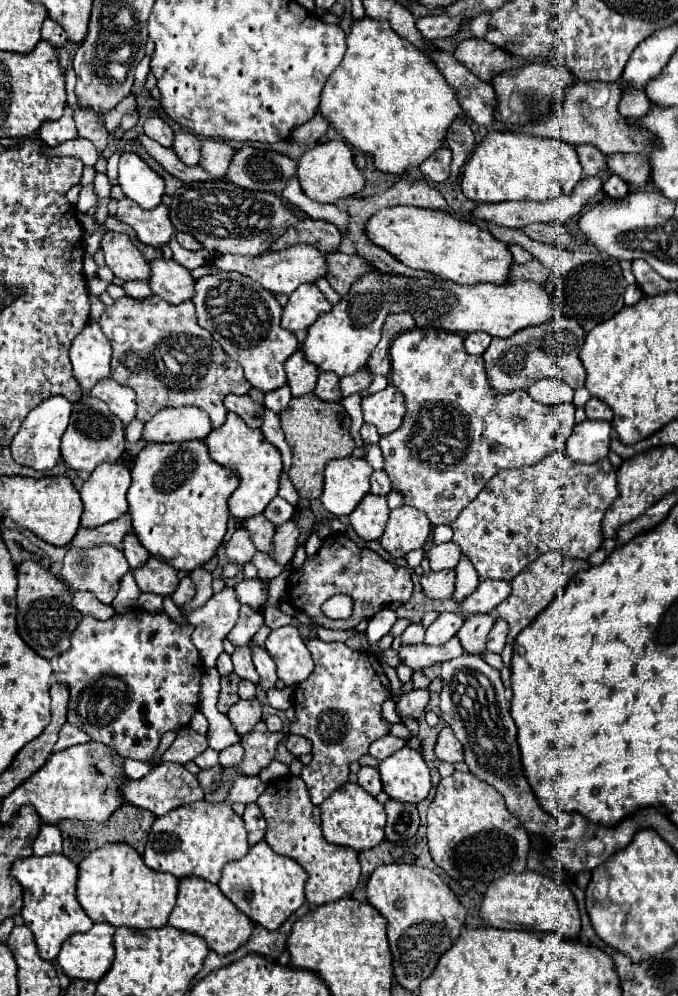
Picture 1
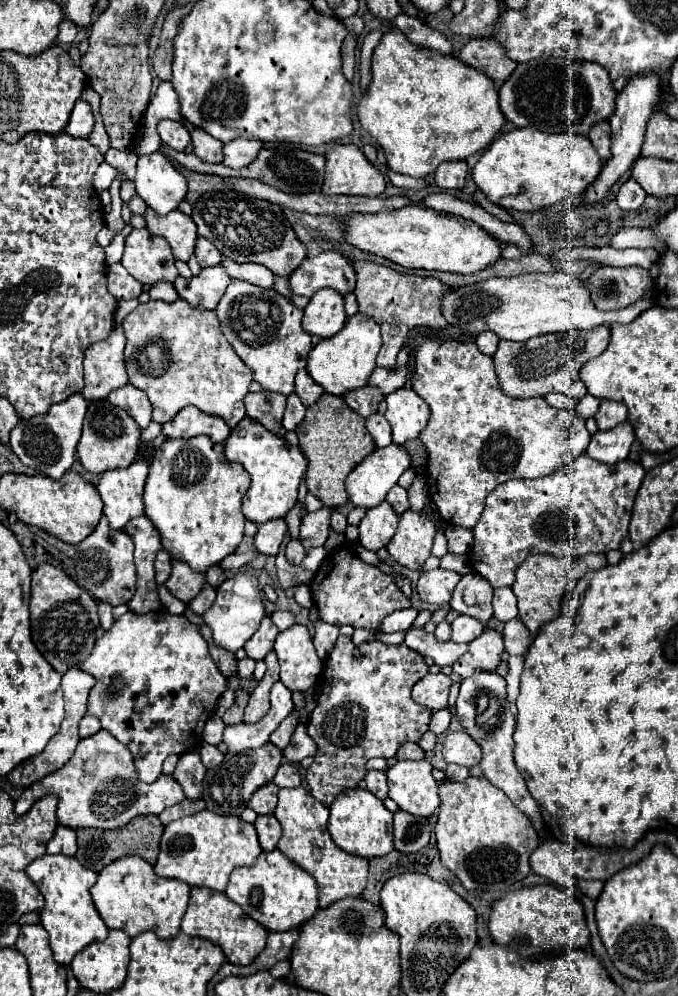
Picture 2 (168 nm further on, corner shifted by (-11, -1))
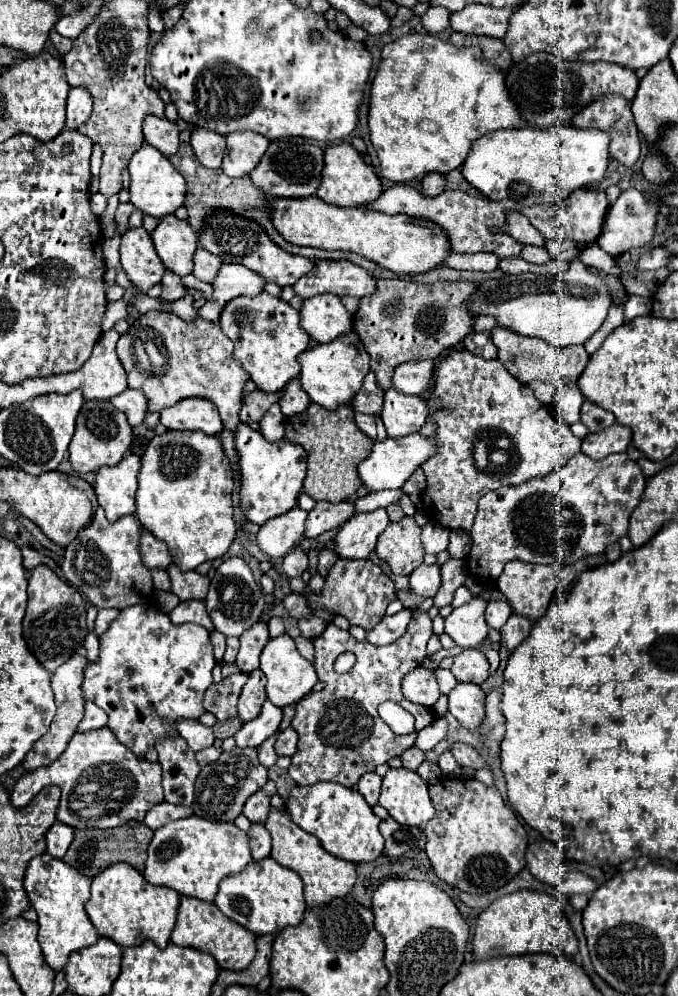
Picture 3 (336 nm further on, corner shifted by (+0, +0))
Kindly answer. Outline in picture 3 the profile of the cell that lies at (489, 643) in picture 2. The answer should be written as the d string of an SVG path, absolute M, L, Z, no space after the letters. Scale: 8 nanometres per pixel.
M464 649L458 657L454 657L450 671L460 683L482 685L488 679L488 659L478 649Z

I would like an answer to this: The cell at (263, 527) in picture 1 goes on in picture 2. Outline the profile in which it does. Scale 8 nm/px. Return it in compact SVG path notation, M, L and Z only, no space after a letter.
M289 540L289 544L287 544L287 560L291 564L301 564L301 560L303 560L305 554L307 552L303 550L303 546L301 546L299 540Z

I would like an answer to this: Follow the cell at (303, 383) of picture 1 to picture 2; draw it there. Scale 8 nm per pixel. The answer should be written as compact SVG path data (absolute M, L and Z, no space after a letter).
M305 368L297 372L297 376L295 376L295 394L301 398L301 402L303 402L305 406L313 404L323 392L325 392L325 390L323 390L317 382L313 382L313 378L307 374Z

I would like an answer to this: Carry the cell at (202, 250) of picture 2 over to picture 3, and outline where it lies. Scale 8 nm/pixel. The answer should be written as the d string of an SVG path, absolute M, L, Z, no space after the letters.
M198 249L196 259L194 259L194 275L204 283L212 283L216 279L220 265L222 261L216 255L208 253L206 249Z

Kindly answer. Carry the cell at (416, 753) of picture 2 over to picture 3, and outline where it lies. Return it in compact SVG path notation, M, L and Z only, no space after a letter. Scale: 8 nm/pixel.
M410 747L408 751L404 751L404 753L402 753L402 757L400 757L400 759L402 759L402 765L404 765L406 769L416 771L416 769L420 767L420 763L424 761L424 757L426 757L426 755L424 755L424 751L420 751L418 747Z

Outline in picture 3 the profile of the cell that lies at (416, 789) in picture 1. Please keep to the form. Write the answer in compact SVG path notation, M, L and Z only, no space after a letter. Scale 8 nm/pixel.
M390 769L382 779L380 805L390 817L408 827L422 827L434 817L428 785L410 769Z

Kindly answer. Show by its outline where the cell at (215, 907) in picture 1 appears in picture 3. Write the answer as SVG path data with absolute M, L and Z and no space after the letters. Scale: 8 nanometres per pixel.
M182 897L178 909L178 921L172 931L172 943L180 947L192 947L212 955L220 969L242 971L246 969L256 953L256 935L228 919L214 903L204 903L194 897Z

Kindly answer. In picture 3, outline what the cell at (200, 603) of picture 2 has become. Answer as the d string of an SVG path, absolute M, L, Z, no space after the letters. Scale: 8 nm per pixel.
M182 601L178 603L178 607L174 607L170 611L170 619L180 625L180 623L198 623L202 627L206 627L210 633L214 631L212 619L206 613L206 605L204 601Z

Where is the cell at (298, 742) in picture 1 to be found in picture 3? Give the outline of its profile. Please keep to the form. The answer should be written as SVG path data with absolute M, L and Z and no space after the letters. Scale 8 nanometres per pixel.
M288 727L286 731L280 731L276 735L276 753L282 757L292 757L296 753L296 741L298 741L298 735L294 733L292 727Z

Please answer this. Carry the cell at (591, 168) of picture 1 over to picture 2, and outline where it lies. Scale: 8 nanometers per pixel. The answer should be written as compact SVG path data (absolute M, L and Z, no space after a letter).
M599 122L599 124L595 124L593 128L591 128L591 132L589 132L589 140L591 140L591 144L595 146L595 150L597 150L597 154L599 154L599 158L605 162L605 160L609 160L611 158L611 140L609 140L609 124L607 122Z

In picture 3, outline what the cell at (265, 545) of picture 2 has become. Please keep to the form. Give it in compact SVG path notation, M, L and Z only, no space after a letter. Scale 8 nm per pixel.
M294 507L292 511L264 523L256 535L260 549L272 559L280 559L282 555L298 547L306 539L306 517L308 511Z

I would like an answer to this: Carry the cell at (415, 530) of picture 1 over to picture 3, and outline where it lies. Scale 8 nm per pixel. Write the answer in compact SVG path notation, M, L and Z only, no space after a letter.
M404 517L398 523L390 523L378 537L376 555L386 561L394 575L410 575L424 557L424 547L420 541L422 529L412 517Z

